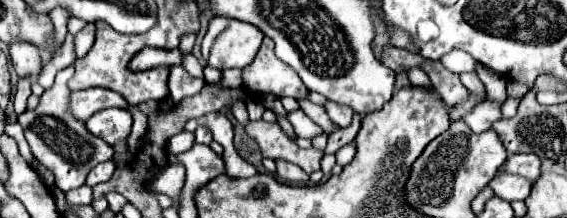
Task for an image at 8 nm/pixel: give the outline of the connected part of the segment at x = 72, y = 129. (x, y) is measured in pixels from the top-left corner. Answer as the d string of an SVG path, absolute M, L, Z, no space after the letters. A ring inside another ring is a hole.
M73 66L63 68L57 78L55 84L43 92L41 102L35 110L25 110L19 116L19 124L25 130L25 138L31 146L31 152L35 156L37 162L41 162L47 170L53 172L55 176L55 184L63 190L69 192L73 188L79 188L85 184L87 174L101 162L111 160L113 158L113 148L107 146L103 140L87 134L87 128L83 122L75 122L71 118L71 114L67 114L67 98L69 98L69 76L73 74Z

